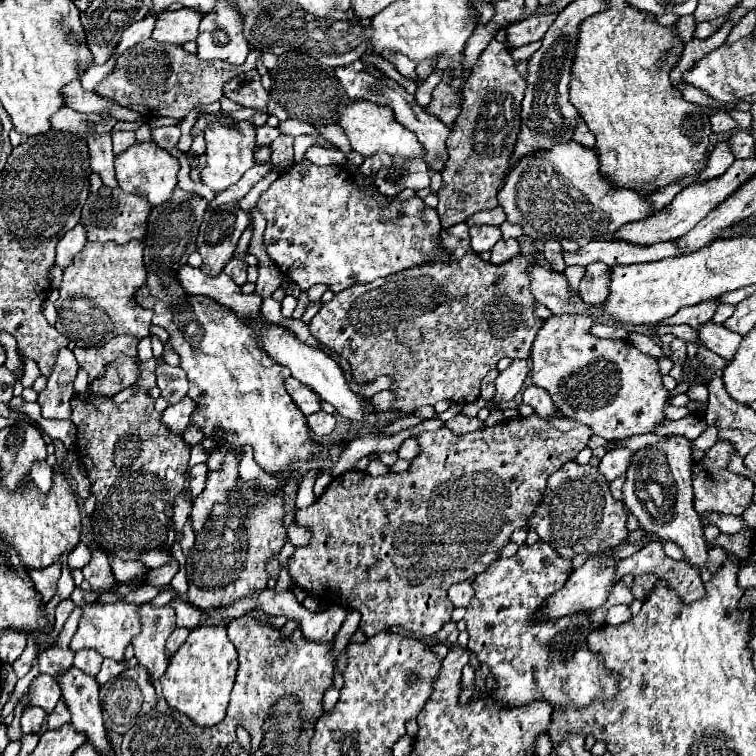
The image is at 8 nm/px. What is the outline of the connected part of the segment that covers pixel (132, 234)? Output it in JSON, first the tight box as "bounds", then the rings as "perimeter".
{"bounds":[82,187,152,243],"perimeter":[[[102,187],[98,193],[90,193],[88,201],[84,203],[84,213],[82,213],[82,223],[88,233],[88,241],[114,241],[114,243],[128,243],[132,239],[144,241],[146,229],[148,229],[148,217],[150,217],[152,207],[144,197],[128,197],[128,193],[120,189],[108,189]]]}

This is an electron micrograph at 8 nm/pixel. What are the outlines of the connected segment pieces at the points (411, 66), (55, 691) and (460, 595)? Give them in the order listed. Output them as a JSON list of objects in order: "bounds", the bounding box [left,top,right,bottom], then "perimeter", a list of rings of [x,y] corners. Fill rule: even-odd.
[{"bounds":[392,53,424,85],"perimeter":[[[396,53],[396,57],[392,57],[392,65],[396,67],[396,71],[402,75],[402,77],[410,77],[414,79],[418,85],[424,81],[424,79],[418,79],[414,69],[416,69],[416,63],[414,61],[408,61],[408,57],[400,57],[400,53]]]},{"bounds":[28,673,60,711],"perimeter":[[[40,673],[32,679],[28,691],[30,691],[28,699],[32,701],[32,705],[42,707],[44,711],[52,711],[56,707],[56,703],[60,701],[60,687],[56,685],[54,677],[48,677],[44,673]]]},{"bounds":[448,581,474,607],"perimeter":[[[462,581],[462,583],[454,583],[448,589],[448,599],[454,607],[466,607],[470,603],[470,599],[474,597],[474,589],[470,585],[470,581]]]}]

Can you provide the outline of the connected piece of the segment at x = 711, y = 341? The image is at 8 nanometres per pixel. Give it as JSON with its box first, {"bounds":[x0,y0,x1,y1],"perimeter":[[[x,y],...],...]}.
{"bounds":[698,321,742,361],"perimeter":[[[708,321],[706,325],[700,327],[698,331],[700,341],[714,353],[718,353],[720,357],[724,357],[726,361],[732,361],[736,355],[736,349],[742,341],[742,335],[736,335],[732,331],[728,331],[722,325],[716,325],[712,321]]]}

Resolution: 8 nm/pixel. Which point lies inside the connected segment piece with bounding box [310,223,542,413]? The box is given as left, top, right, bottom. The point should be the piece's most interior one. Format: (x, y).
(439, 328)

